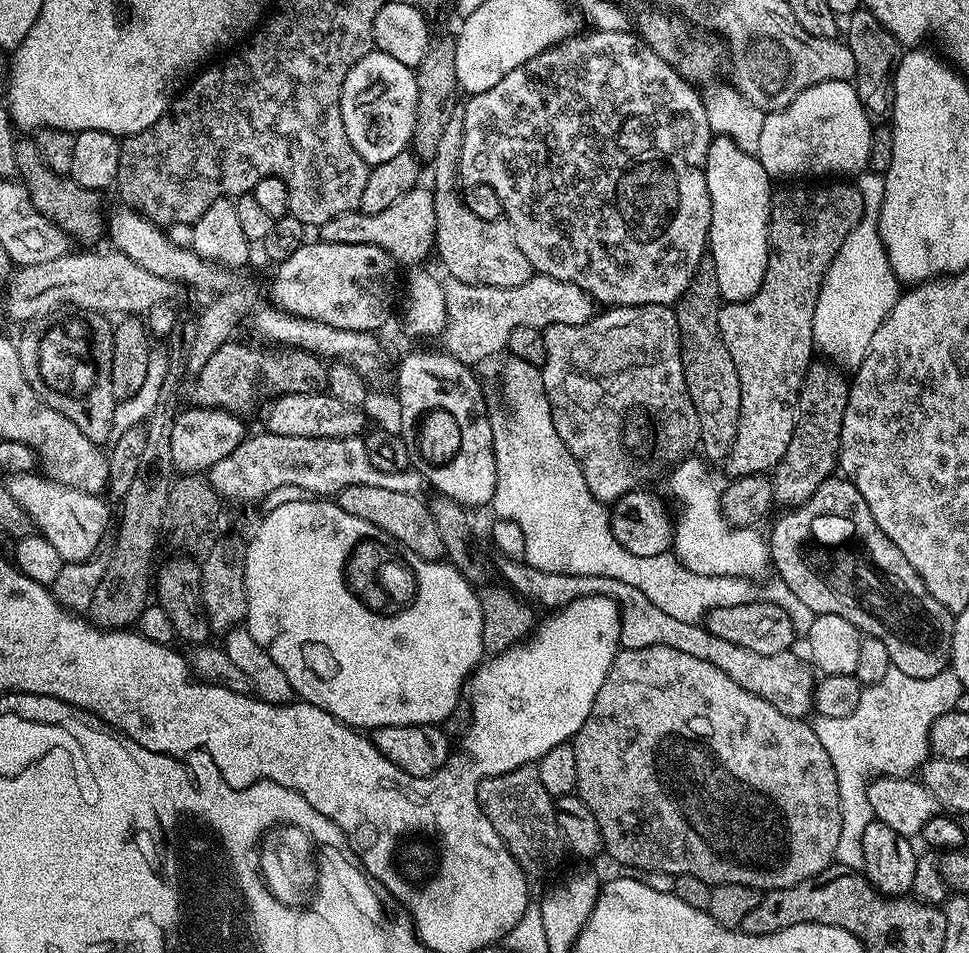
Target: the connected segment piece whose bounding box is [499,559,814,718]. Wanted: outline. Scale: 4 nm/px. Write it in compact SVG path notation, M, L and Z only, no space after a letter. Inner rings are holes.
M501 559L500 572L504 575L503 583L523 601L544 610L565 608L583 596L605 596L613 600L620 608L620 643L624 648L645 648L646 646L670 646L673 650L682 650L682 654L690 654L693 658L702 658L702 662L710 662L710 666L718 666L722 674L726 674L748 690L750 694L758 694L758 698L766 698L770 706L782 710L782 714L790 714L801 718L813 711L814 672L807 663L804 664L789 650L782 654L754 654L750 650L742 650L742 646L734 646L718 634L710 634L710 630L700 622L691 624L673 618L663 610L658 610L642 590L634 590L634 586L626 586L626 582L618 582L618 578L602 578L601 576L575 576L574 574L558 574L538 570L527 562Z

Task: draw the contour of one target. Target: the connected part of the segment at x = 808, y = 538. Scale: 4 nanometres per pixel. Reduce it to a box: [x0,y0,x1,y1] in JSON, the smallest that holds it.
[766,475,953,678]

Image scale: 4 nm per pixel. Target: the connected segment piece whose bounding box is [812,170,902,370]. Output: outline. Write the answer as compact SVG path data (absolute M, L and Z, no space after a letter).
M868 170L863 173L863 180L864 216L833 258L814 306L812 343L815 351L819 355L821 352L825 361L841 370L859 368L862 358L866 358L870 338L874 338L874 330L882 326L886 314L902 294L902 285L890 266L880 232L876 228L884 197L883 175Z

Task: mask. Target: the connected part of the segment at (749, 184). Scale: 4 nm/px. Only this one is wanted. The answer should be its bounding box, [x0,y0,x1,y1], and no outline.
[704,135,773,301]

